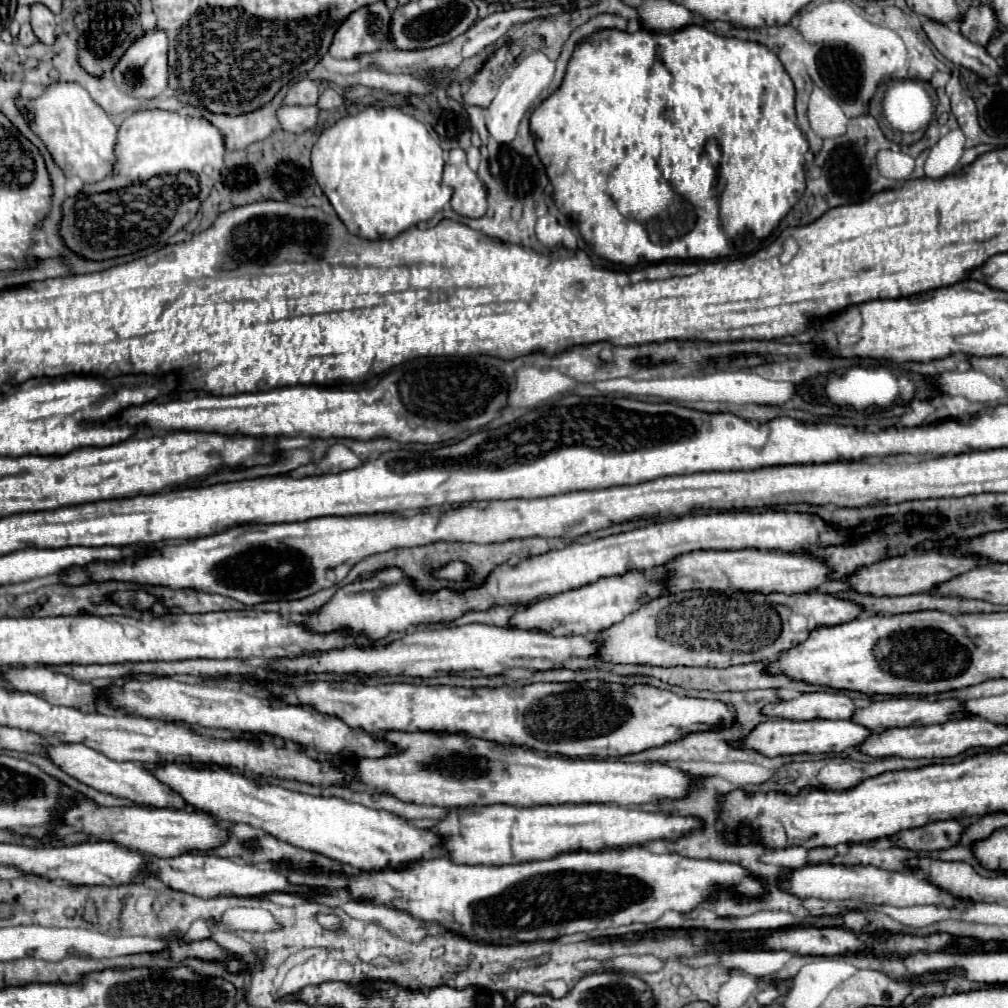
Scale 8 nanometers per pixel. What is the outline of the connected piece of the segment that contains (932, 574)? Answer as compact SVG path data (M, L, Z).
M908 552L892 558L884 558L868 568L858 568L852 576L844 578L844 582L860 594L872 594L872 596L906 596L906 594L920 594L930 592L936 588L936 584L946 582L958 574L964 574L972 570L978 564L990 562L988 558L964 558L956 554L940 554L940 552Z

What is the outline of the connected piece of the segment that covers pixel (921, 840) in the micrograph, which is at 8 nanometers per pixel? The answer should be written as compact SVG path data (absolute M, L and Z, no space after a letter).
M958 820L932 822L896 834L896 846L906 850L942 850L958 844L964 826Z

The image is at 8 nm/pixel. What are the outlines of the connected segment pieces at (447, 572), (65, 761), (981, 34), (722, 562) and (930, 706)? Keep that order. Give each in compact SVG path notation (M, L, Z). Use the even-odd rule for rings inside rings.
M448 562L442 570L436 570L436 578L446 578L446 580L462 580L468 574L468 566L464 562Z
M62 742L52 744L48 748L48 756L66 774L84 782L86 786L92 786L100 792L106 792L106 794L112 794L118 798L128 798L128 800L136 802L138 806L174 808L174 810L180 810L186 806L186 800L178 792L174 792L170 786L160 782L150 770L140 768L136 762L116 762L116 760L110 760L108 756L104 756L104 754L84 746L84 744L62 744Z
M980 4L980 6L970 6L956 24L962 36L966 36L974 44L984 46L990 42L992 34L996 34L998 20L988 4Z
M708 550L708 552L688 552L664 564L672 572L672 594L684 590L720 590L720 592L814 592L816 586L828 580L828 568L816 558L804 556L800 552L788 554L780 550Z
M890 698L878 700L868 706L856 708L856 724L868 724L868 728L894 728L894 726L926 726L948 720L966 718L960 710L960 700L928 702L924 698Z

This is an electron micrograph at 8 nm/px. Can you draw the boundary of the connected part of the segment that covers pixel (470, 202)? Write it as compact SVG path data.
M450 150L448 162L444 164L444 184L454 188L452 208L460 216L480 218L486 214L486 188L476 172L468 168L464 150Z

